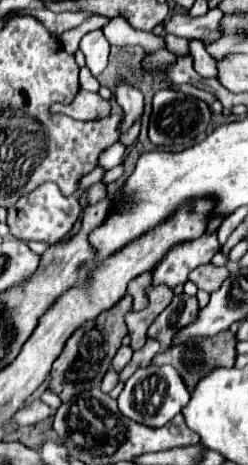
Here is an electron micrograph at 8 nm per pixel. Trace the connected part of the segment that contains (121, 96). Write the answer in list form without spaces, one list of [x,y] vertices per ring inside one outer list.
[[[118,80],[116,82],[116,88],[112,90],[116,102],[122,106],[124,110],[124,122],[122,122],[122,132],[128,130],[132,126],[134,120],[138,120],[142,116],[142,108],[144,108],[144,98],[142,98],[142,92],[136,90],[134,86],[130,86],[128,82],[124,80]]]

